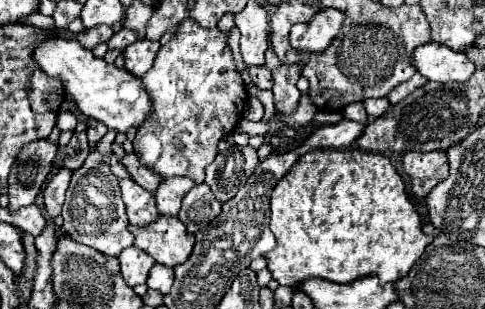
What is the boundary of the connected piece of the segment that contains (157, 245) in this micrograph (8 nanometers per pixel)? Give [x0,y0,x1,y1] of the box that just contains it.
[130,216,194,266]

